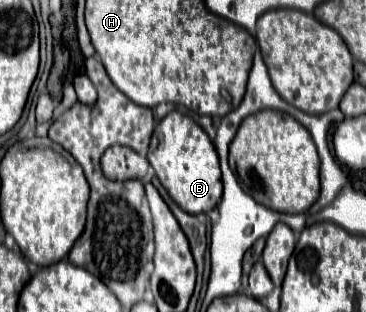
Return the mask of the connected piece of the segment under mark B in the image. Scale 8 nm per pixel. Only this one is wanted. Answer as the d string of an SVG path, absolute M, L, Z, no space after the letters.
M179 111L167 113L163 117L151 137L149 165L155 169L161 185L169 191L171 199L187 213L205 213L217 205L221 199L221 171L217 151L209 139L209 135L187 115Z

